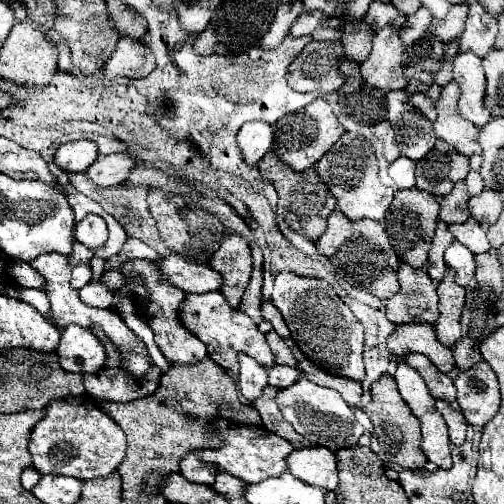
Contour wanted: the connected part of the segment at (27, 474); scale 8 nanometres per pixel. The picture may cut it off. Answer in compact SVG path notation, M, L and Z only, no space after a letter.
M26 467L22 473L22 485L30 491L40 481L40 473L34 467Z

